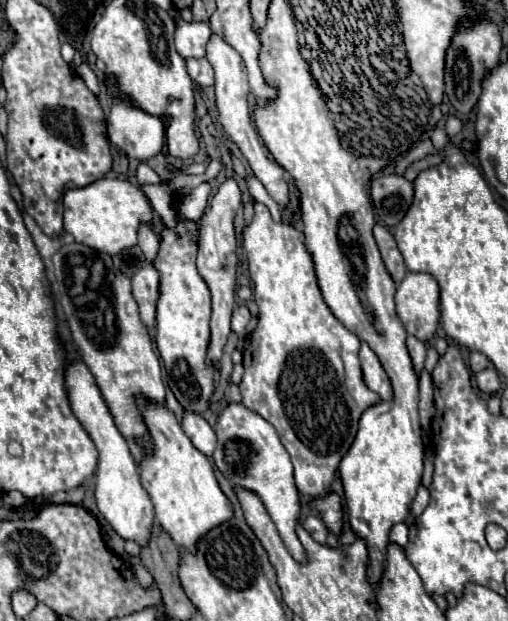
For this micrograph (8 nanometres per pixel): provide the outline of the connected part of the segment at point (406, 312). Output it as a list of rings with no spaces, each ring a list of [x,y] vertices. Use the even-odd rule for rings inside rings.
[[[408,273],[396,289],[396,311],[404,329],[420,341],[432,341],[440,323],[440,287],[428,273]]]

